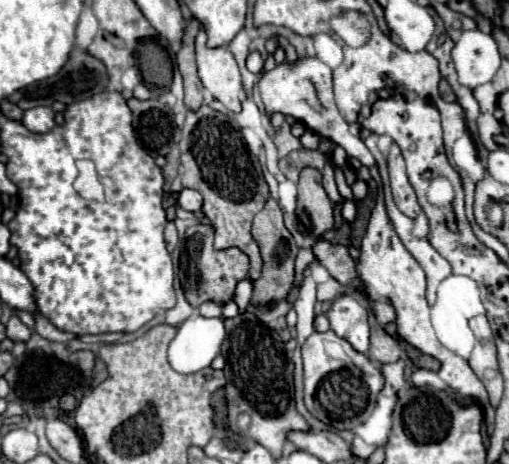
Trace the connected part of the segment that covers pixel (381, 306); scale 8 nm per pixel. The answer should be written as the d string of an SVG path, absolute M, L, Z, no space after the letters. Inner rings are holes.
M374 302L374 310L376 310L376 320L386 326L390 322L396 322L396 312L388 302Z

